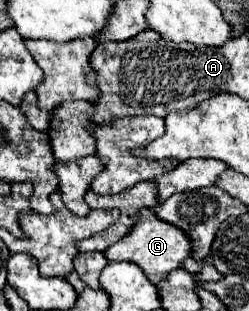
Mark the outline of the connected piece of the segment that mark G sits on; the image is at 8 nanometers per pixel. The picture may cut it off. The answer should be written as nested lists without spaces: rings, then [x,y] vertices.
[[[140,209],[136,223],[132,225],[132,229],[114,245],[110,245],[104,251],[104,257],[110,263],[116,261],[130,261],[136,263],[148,277],[150,283],[158,283],[162,281],[172,269],[176,269],[184,259],[190,257],[190,241],[188,237],[184,237],[184,233],[180,233],[180,229],[174,229],[174,225],[168,225],[164,221],[160,221],[152,209]]]

